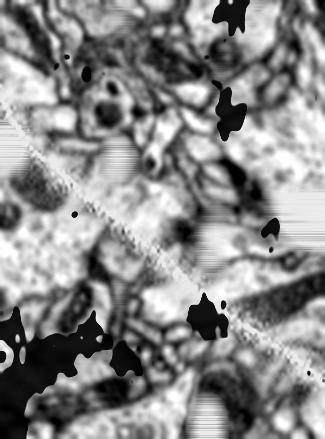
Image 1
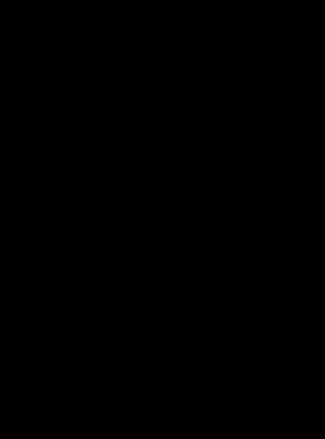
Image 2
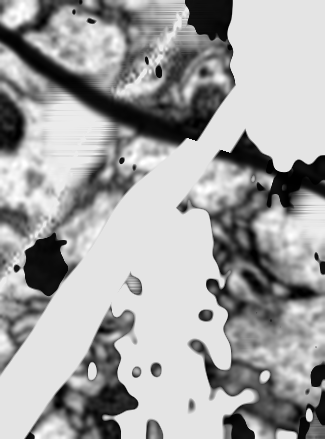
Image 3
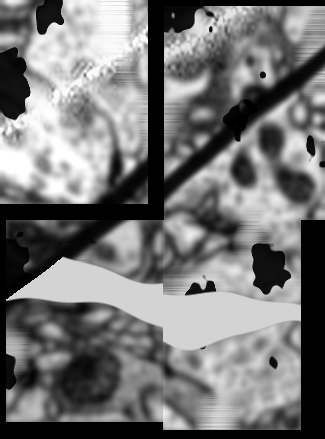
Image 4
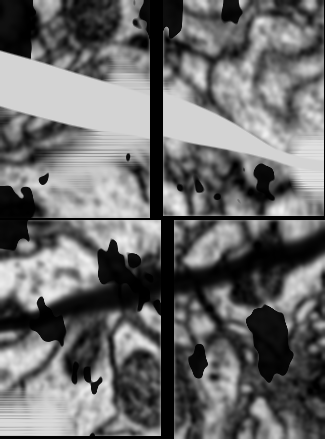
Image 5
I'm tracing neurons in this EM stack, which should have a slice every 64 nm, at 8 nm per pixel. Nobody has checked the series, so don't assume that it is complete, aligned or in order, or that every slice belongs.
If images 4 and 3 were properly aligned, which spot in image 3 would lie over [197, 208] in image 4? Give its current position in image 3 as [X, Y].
[233, 217]

